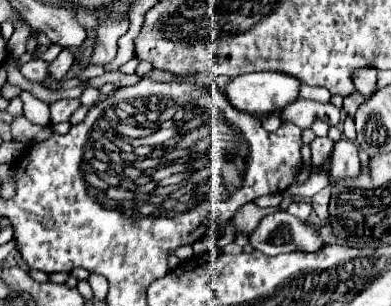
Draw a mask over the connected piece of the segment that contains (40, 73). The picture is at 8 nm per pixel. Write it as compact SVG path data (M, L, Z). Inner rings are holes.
M33 59L21 67L21 73L33 83L41 83L49 75L49 63L43 59Z

